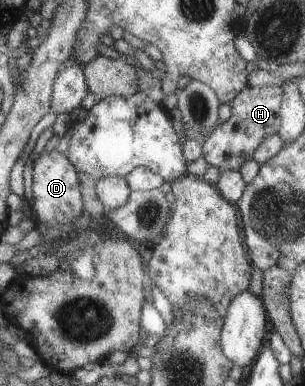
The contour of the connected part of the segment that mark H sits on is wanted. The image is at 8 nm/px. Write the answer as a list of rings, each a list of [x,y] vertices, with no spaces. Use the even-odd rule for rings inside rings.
[[[247,85],[230,102],[231,116],[229,119],[218,126],[203,143],[203,157],[206,163],[221,171],[240,171],[250,159],[255,157],[258,147],[265,139],[280,133],[282,101],[282,86],[265,85],[257,88]]]

